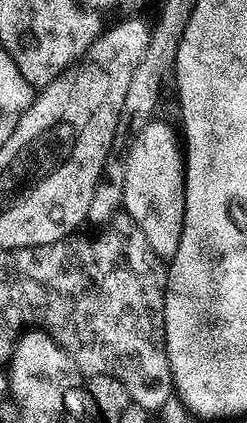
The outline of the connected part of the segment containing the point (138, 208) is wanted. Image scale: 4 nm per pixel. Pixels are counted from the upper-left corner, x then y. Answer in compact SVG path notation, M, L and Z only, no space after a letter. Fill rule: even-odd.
M152 120L145 129L130 139L131 147L127 150L127 163L123 166L122 209L141 228L149 248L157 256L170 260L177 256L177 244L181 244L181 228L185 224L185 187L183 171L185 154L181 149L181 138L167 122Z

